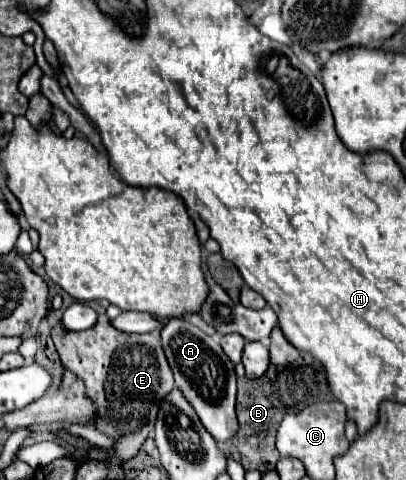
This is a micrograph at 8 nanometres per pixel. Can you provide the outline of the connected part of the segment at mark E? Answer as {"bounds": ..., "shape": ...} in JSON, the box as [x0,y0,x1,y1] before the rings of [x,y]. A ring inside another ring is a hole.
{"bounds":[52,315,174,463],"shape":[[[100,315],[100,321],[92,329],[86,329],[86,331],[66,331],[64,325],[58,323],[52,327],[52,339],[58,349],[62,365],[66,369],[70,369],[72,373],[76,373],[84,381],[86,393],[98,409],[98,415],[96,415],[92,427],[106,433],[108,437],[114,437],[118,443],[114,449],[108,449],[110,461],[122,463],[122,461],[134,457],[140,451],[144,439],[154,431],[156,409],[160,407],[160,399],[164,399],[164,393],[168,393],[168,389],[174,389],[172,369],[170,369],[170,365],[164,357],[162,345],[160,345],[160,331],[154,329],[144,335],[124,333],[124,331],[114,329],[106,315]]]}

